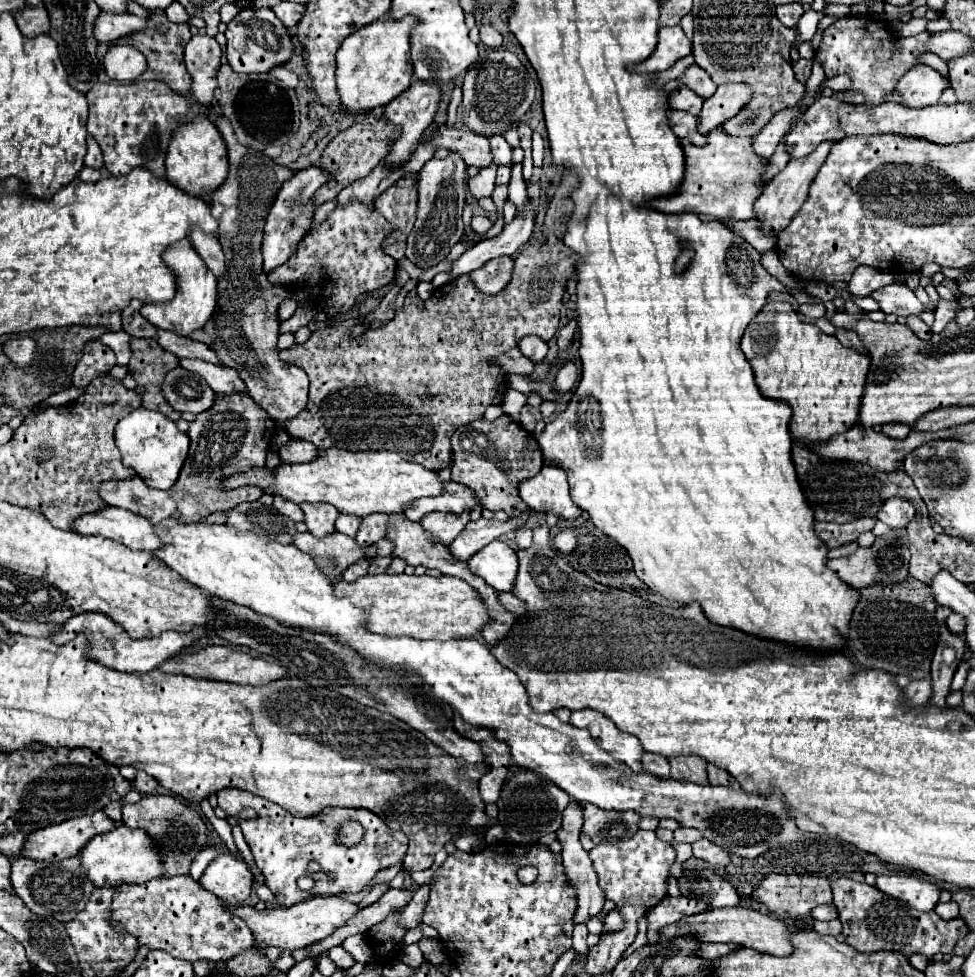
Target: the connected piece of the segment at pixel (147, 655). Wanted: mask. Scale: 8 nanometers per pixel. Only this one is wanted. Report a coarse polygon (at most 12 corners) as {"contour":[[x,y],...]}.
{"contour":[[100,613],[74,615],[48,639],[66,645],[78,633],[88,659],[146,673],[204,635],[170,631],[130,639]]}

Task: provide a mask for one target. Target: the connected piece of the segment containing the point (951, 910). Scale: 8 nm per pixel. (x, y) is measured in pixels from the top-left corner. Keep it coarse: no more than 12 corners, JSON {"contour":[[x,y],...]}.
{"contour":[[954,901],[938,903],[934,909],[942,919],[956,919]]}

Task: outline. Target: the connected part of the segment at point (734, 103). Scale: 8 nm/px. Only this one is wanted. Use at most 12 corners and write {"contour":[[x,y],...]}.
{"contour":[[744,83],[720,85],[704,99],[698,131],[706,135],[748,101]]}

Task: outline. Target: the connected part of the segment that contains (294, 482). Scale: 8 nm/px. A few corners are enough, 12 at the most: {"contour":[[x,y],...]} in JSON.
{"contour":[[330,447],[308,463],[254,467],[256,485],[296,505],[402,513],[442,493],[440,473],[392,451]]}

